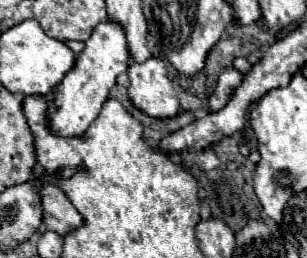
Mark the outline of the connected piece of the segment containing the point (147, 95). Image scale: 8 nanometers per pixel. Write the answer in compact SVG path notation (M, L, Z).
M149 58L143 64L129 66L129 100L151 118L173 118L179 114L179 98L167 76L161 58Z

